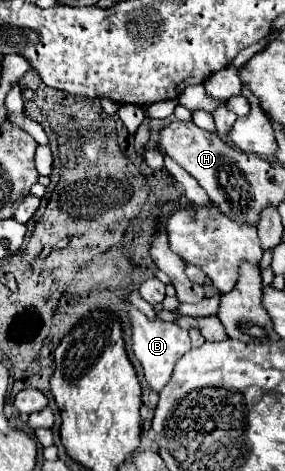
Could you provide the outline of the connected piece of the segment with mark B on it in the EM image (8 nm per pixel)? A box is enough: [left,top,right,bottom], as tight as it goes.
[126,301,190,391]

